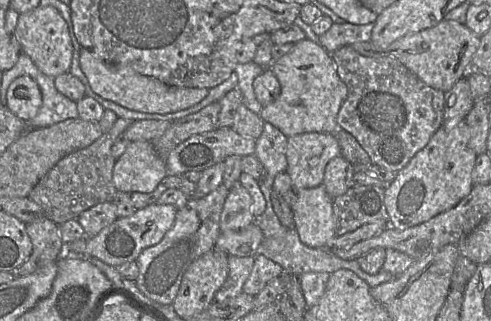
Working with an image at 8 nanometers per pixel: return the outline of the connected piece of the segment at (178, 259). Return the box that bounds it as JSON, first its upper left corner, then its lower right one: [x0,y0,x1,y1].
[135,184,229,304]

